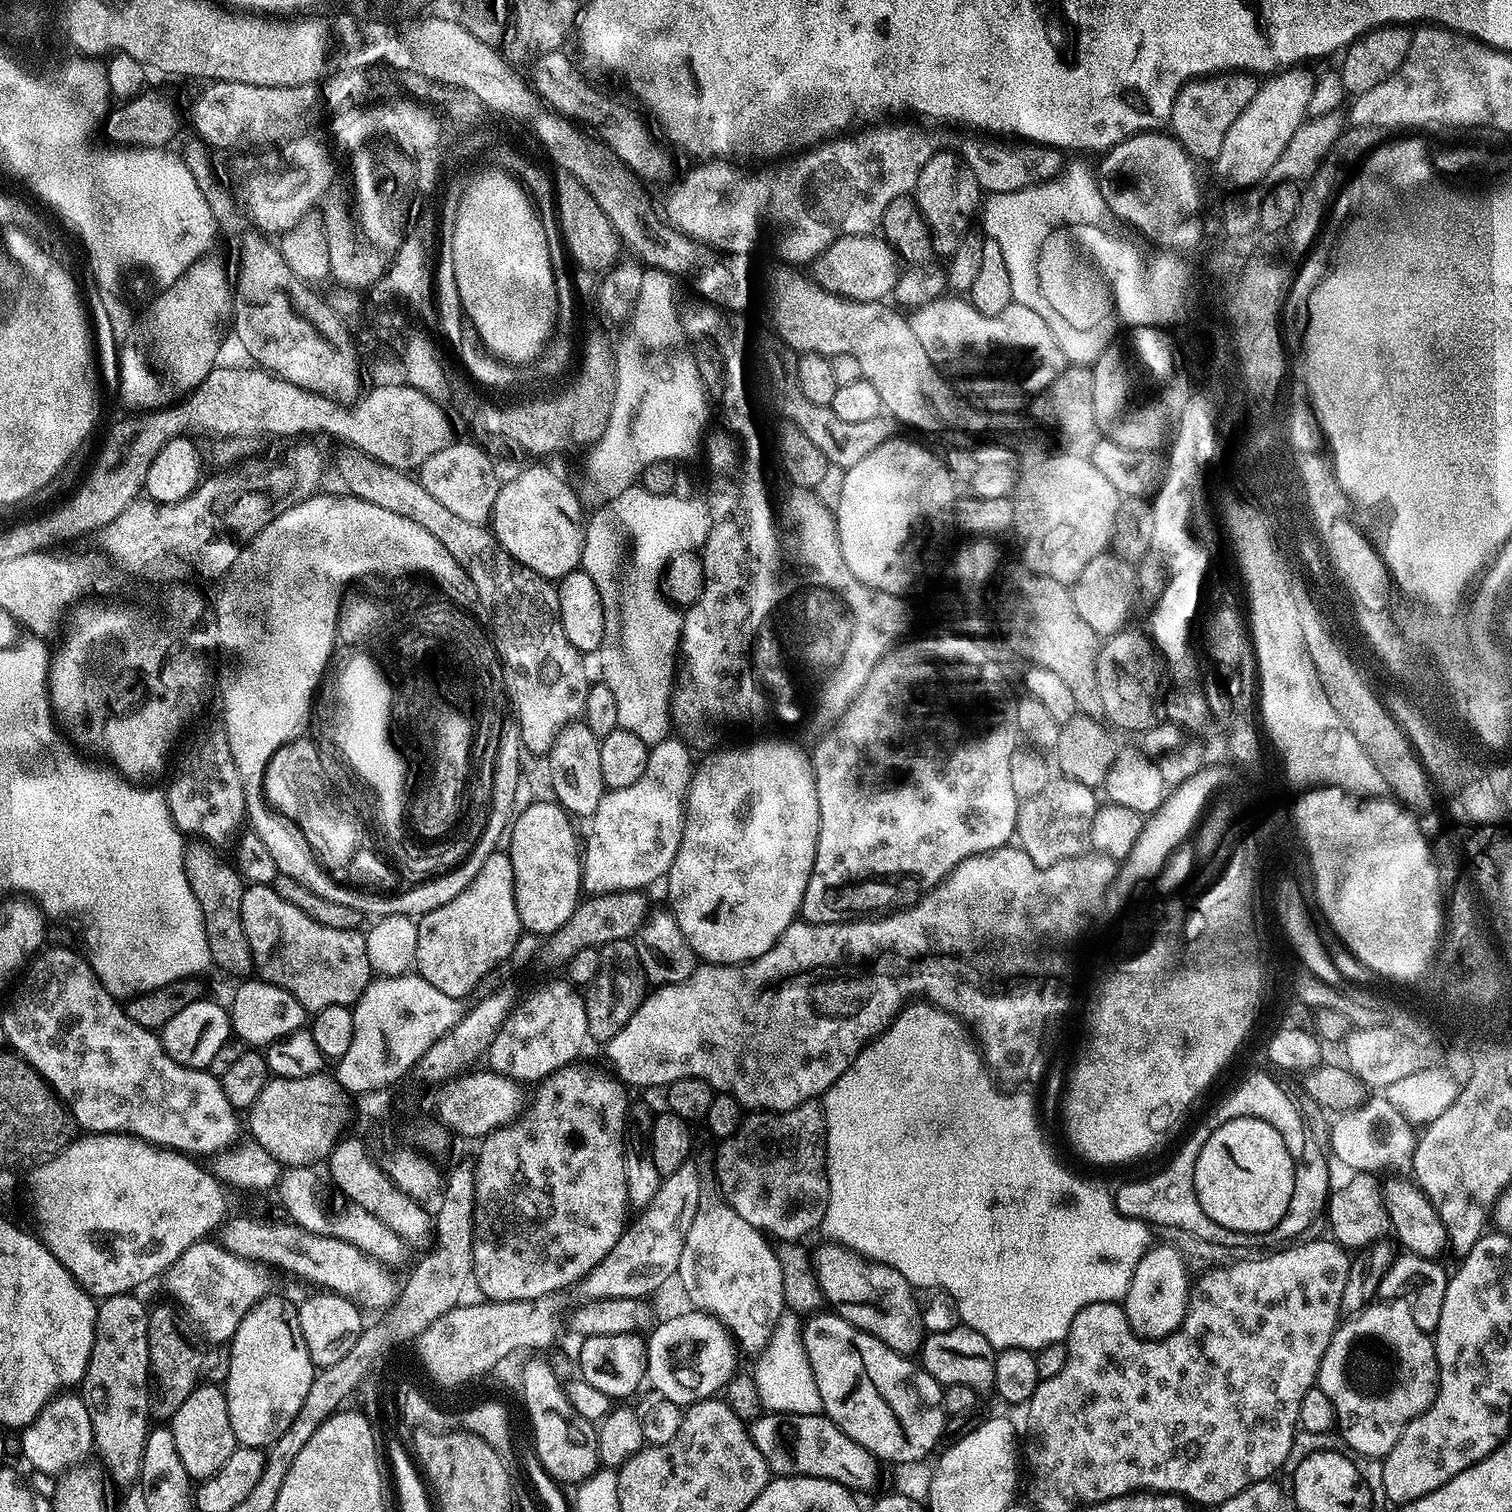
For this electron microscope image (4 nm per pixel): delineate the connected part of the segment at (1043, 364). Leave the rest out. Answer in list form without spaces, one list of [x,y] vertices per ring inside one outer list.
[[[941,298],[926,306],[915,309],[910,319],[914,326],[914,334],[930,350],[936,347],[936,340],[943,344],[988,344],[988,340],[1000,340],[1000,344],[1032,344],[1032,389],[1036,394],[1051,388],[1060,375],[1064,373],[1066,361],[1062,354],[1062,346],[1058,346],[1058,338],[1046,326],[1046,321],[1034,314],[1030,306],[1012,303],[1002,310],[1002,314],[987,316],[979,312],[972,303],[964,298]]]

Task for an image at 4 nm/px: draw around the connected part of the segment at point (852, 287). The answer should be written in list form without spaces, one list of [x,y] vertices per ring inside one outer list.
[[[846,235],[812,258],[810,275],[816,284],[830,293],[854,301],[883,301],[893,290],[899,276],[898,257],[883,237],[866,235]]]

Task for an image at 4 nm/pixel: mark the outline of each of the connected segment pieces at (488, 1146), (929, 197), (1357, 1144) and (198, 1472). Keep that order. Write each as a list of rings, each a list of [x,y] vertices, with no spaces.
[[[569,1066],[566,1068],[559,1068],[557,1072],[552,1073],[551,1076],[539,1081],[538,1088],[540,1090],[536,1094],[536,1098],[525,1107],[522,1115],[513,1120],[511,1124],[504,1124],[500,1128],[495,1128],[492,1132],[489,1132],[487,1136],[483,1137],[482,1143],[484,1144],[480,1148],[480,1153],[474,1156],[475,1169],[476,1169],[476,1210],[475,1210],[475,1224],[473,1226],[473,1268],[472,1275],[475,1285],[479,1286],[481,1292],[484,1294],[484,1298],[491,1302],[508,1302],[508,1301],[524,1301],[534,1300],[539,1297],[544,1297],[549,1294],[555,1294],[562,1292],[562,1289],[572,1285],[577,1285],[583,1278],[585,1278],[592,1270],[594,1266],[598,1266],[598,1262],[602,1262],[602,1258],[606,1258],[606,1254],[610,1254],[610,1250],[614,1250],[614,1246],[618,1242],[618,1238],[626,1229],[626,1221],[624,1222],[624,1215],[630,1212],[630,1205],[628,1203],[628,1191],[626,1190],[626,1166],[624,1165],[624,1153],[626,1151],[626,1127],[624,1123],[629,1123],[630,1120],[630,1108],[628,1112],[628,1096],[625,1085],[621,1083],[619,1079],[610,1077],[594,1072],[590,1068],[576,1068],[577,1066]]]
[[[933,151],[932,156],[926,162],[926,166],[922,166],[922,170],[916,179],[916,190],[914,199],[920,213],[924,216],[925,222],[928,224],[928,230],[932,233],[932,250],[937,257],[947,258],[951,256],[954,250],[958,250],[958,242],[962,242],[962,238],[967,236],[973,227],[972,219],[977,219],[978,213],[982,208],[982,189],[978,178],[974,174],[971,164],[964,159],[963,155],[952,152]]]
[[[1384,1094],[1371,1095],[1363,1104],[1341,1113],[1335,1120],[1330,1134],[1331,1155],[1350,1168],[1349,1171],[1369,1174],[1386,1169],[1400,1174],[1411,1171],[1417,1141],[1415,1131],[1412,1132],[1411,1123]]]
[[[201,1382],[178,1406],[176,1413],[170,1418],[170,1427],[174,1434],[174,1446],[178,1446],[178,1458],[182,1458],[182,1466],[186,1466],[186,1474],[193,1481],[203,1482],[213,1476],[234,1454],[238,1447],[234,1438],[234,1430],[230,1430],[230,1414],[226,1410],[224,1389],[219,1383]]]

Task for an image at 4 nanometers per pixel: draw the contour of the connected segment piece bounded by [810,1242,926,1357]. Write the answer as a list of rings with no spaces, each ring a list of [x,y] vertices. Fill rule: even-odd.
[[[827,1243],[810,1252],[812,1273],[821,1297],[826,1304],[828,1300],[827,1307],[858,1330],[890,1346],[890,1350],[906,1357],[919,1353],[926,1333],[920,1317],[921,1305],[918,1300],[916,1304],[917,1293],[912,1284],[890,1266],[879,1264],[877,1260],[867,1260],[863,1254],[844,1244]]]

